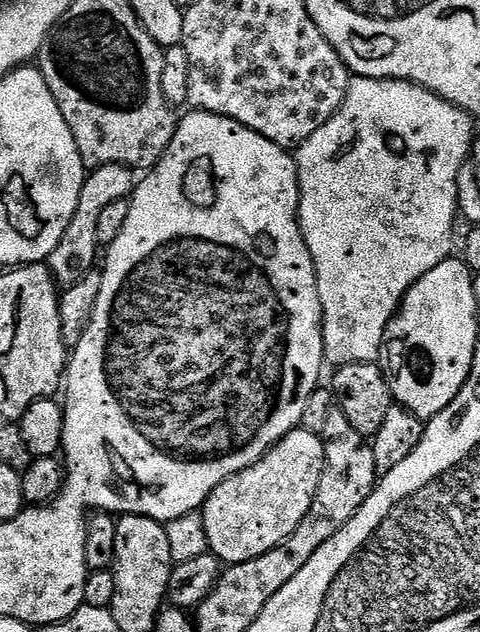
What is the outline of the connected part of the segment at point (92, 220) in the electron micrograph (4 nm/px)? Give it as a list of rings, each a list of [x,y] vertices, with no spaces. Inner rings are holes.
[[[104,164],[92,169],[86,175],[85,185],[79,194],[79,206],[75,206],[75,214],[55,250],[49,255],[47,261],[50,272],[58,285],[68,286],[74,280],[83,278],[87,273],[94,271],[99,260],[99,245],[97,242],[97,227],[99,226],[99,213],[110,202],[124,200],[132,193],[135,187],[134,169],[126,168],[124,164]]]

